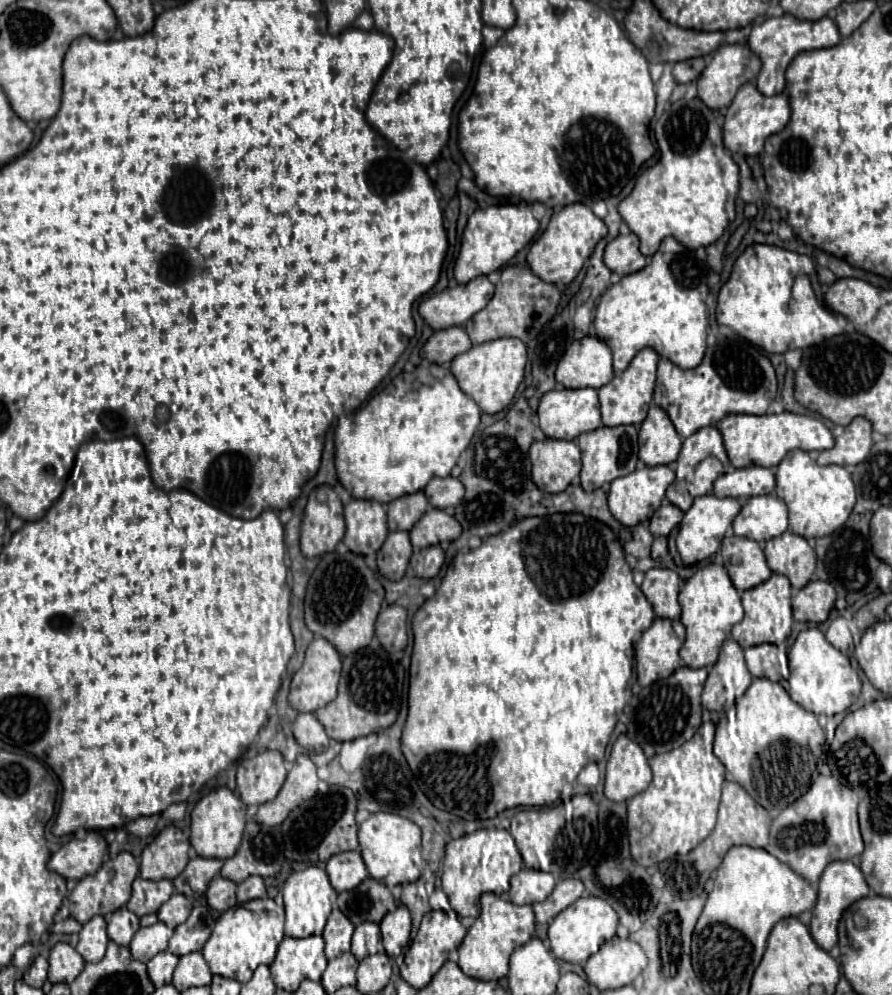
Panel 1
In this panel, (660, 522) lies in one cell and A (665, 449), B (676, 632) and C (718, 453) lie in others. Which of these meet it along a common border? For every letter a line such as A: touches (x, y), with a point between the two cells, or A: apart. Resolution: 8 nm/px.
A: apart
B: apart
C: touches (675, 505)

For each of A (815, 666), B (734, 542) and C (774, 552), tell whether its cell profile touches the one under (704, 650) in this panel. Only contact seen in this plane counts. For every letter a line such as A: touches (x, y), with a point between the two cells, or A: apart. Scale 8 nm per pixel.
A: apart
B: touches (730, 577)
C: apart

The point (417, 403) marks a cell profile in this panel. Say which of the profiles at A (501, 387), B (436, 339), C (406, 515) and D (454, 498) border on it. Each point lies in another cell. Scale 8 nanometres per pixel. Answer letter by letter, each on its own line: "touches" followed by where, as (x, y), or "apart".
A: touches (464, 391)
B: touches (436, 363)
C: touches (404, 495)
D: touches (435, 477)

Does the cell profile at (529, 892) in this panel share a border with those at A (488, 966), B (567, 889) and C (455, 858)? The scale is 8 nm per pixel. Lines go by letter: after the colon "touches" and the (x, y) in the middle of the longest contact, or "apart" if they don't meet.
A: touches (516, 903)
B: touches (548, 895)
C: touches (510, 879)

